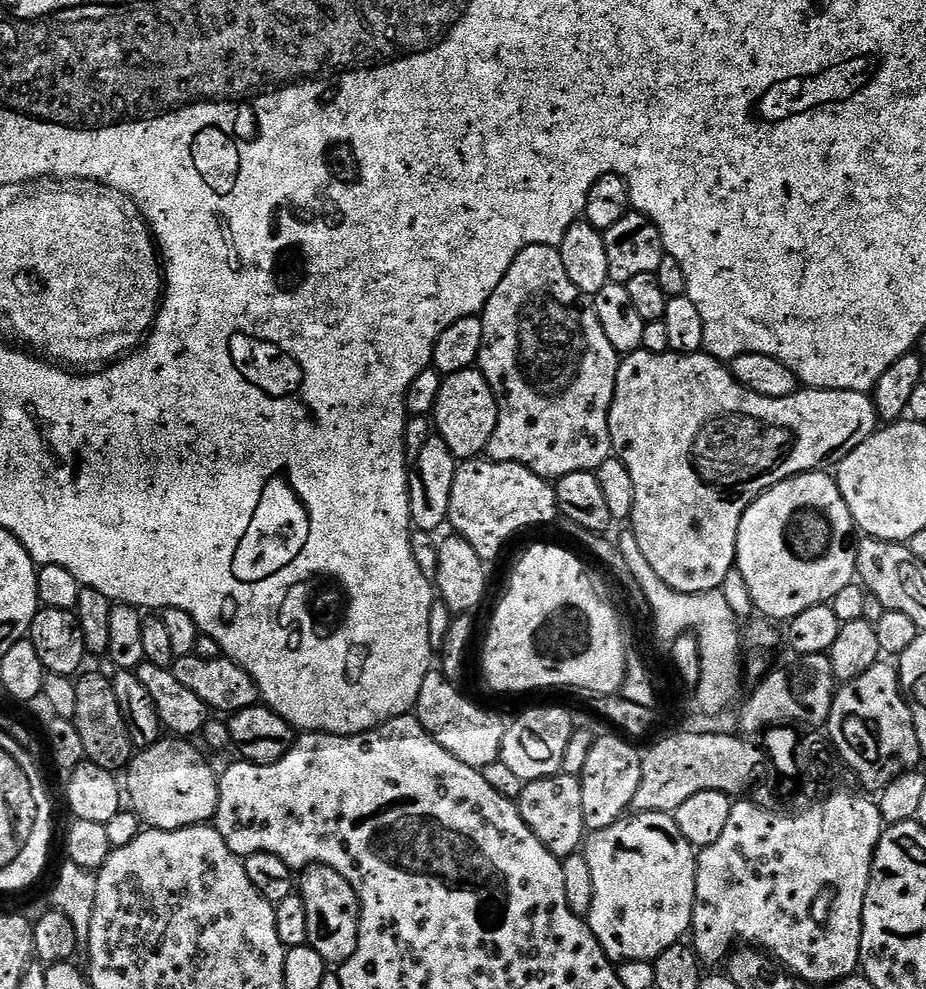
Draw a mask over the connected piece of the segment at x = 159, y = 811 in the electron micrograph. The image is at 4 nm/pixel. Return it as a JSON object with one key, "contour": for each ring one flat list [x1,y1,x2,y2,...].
{"contour":[[161,738,133,755,126,769,126,796,132,799,131,811,137,812,149,829,182,830,215,817,220,797,218,772,192,744,184,738]]}

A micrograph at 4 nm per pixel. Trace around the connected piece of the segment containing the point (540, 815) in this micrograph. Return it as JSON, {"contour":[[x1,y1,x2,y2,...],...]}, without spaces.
{"contour":[[557,774,527,781,518,807,526,826,534,830,538,842,542,842,550,854,563,858,581,851,586,840,586,829,582,818,582,786,577,777]]}

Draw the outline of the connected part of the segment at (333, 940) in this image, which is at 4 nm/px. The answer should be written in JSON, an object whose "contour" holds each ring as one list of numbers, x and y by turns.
{"contour":[[311,864,298,876,298,895,306,902,306,924,308,926,307,944,329,965,345,964,354,954,361,939,360,935,360,900,356,896,354,886,325,864]]}

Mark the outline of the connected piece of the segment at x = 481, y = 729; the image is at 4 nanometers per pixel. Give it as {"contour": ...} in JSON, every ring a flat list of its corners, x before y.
{"contour":[[429,670,426,678,422,682,422,690,418,690,418,698,416,699,416,707,414,715,416,719,422,722,422,726,432,737,438,741,446,750,450,750,450,754,454,754,454,758,458,758,458,762,466,762,466,766,471,768,484,769,491,763,500,760,500,751,502,750,502,742,504,741,505,721,500,721,492,712,487,712,484,708,479,708,472,700,467,700,451,679,444,676,440,670]]}

